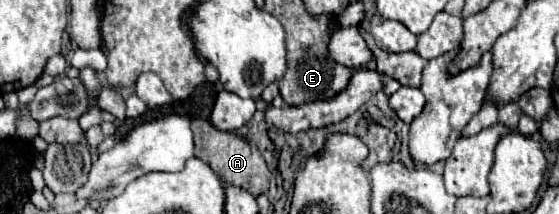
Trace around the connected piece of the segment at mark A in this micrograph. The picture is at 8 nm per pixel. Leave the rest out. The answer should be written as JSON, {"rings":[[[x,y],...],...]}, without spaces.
{"rings":[[[194,118],[192,122],[192,132],[194,132],[194,146],[196,146],[196,158],[204,160],[210,164],[210,168],[226,182],[234,186],[246,188],[250,194],[258,196],[262,192],[268,192],[268,180],[270,180],[270,170],[264,162],[264,156],[256,146],[250,146],[244,138],[232,134],[232,132],[222,132],[214,128],[208,120]]]}

